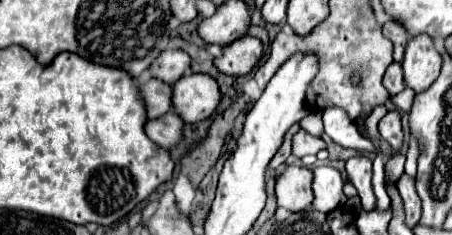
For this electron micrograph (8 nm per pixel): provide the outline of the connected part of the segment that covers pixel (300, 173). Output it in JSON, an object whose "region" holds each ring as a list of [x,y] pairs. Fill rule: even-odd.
{"region":[[[288,165],[276,179],[278,205],[288,211],[302,211],[314,201],[312,171],[306,167]]]}

